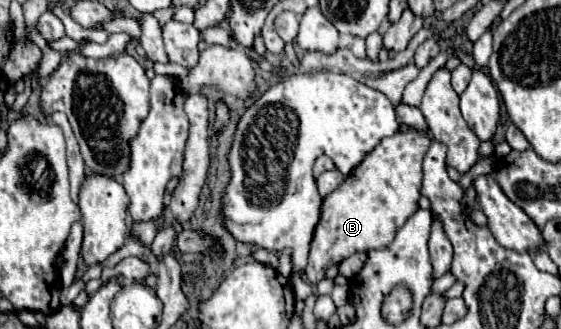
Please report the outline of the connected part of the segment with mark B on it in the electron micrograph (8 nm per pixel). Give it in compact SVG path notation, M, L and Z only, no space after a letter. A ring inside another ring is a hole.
M414 127L382 139L344 183L324 199L322 217L312 239L310 261L304 271L312 285L324 279L328 263L342 263L354 253L382 249L394 241L396 231L418 211L426 147L430 147L428 133Z

